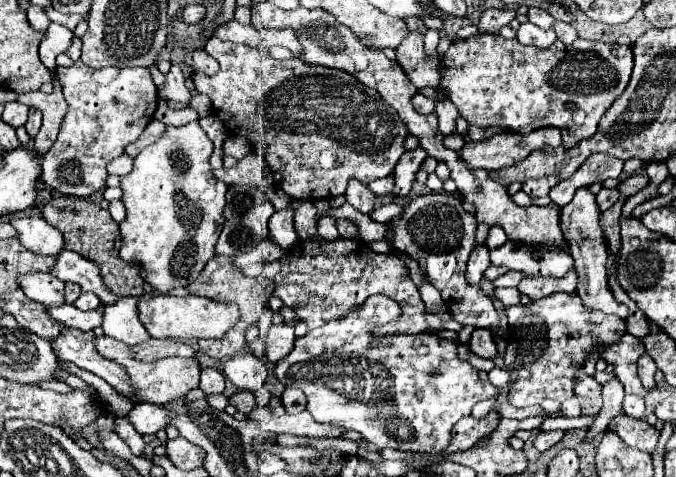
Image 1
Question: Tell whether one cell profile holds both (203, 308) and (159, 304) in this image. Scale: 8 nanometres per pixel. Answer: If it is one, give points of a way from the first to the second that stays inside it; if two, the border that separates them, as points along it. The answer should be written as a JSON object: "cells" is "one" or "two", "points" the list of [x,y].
{"cells":"one","points":[[181,311]]}

